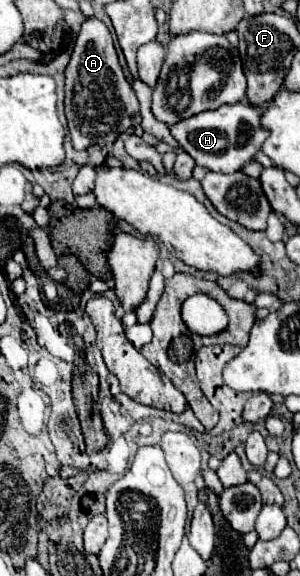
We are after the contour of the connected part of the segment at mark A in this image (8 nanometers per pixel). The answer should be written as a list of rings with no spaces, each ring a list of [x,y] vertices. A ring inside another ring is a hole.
[[[86,17],[76,39],[76,47],[66,69],[66,117],[74,149],[90,145],[106,147],[124,133],[124,125],[140,125],[140,107],[136,93],[124,77],[110,29],[96,17]]]

